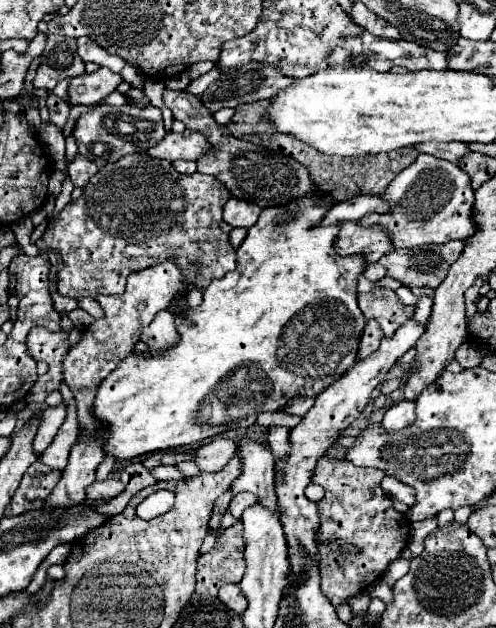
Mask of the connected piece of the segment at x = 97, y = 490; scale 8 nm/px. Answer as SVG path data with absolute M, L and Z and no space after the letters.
M107 479L107 481L95 481L87 489L87 497L91 501L97 501L97 499L107 499L109 501L109 499L117 497L123 491L125 491L125 485L119 479Z

